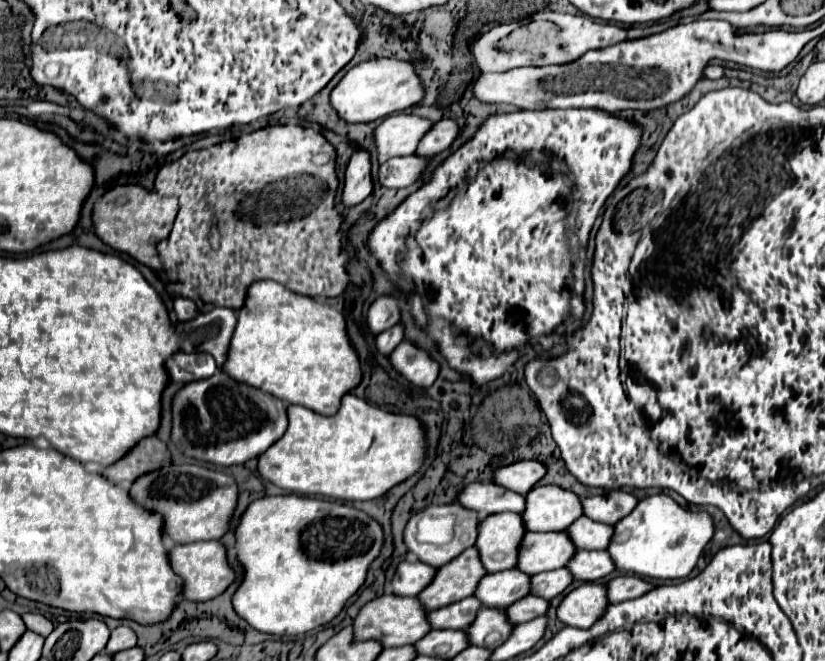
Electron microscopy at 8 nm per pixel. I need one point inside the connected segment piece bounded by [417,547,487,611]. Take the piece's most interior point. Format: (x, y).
(456, 580)

